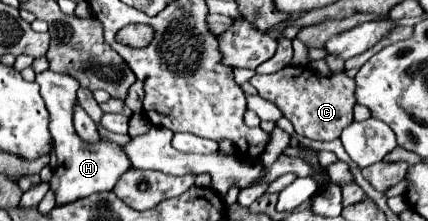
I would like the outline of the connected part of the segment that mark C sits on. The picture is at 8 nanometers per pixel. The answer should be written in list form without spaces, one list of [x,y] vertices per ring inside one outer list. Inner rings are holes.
[[[287,65],[285,69],[271,75],[253,75],[249,83],[257,89],[257,93],[275,103],[283,117],[287,117],[295,133],[315,141],[333,141],[341,135],[341,131],[351,123],[351,107],[355,105],[355,81],[345,73],[333,77],[317,77],[311,65]]]

